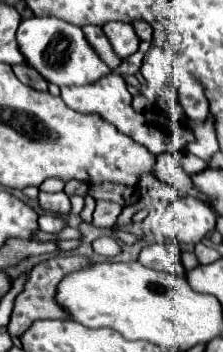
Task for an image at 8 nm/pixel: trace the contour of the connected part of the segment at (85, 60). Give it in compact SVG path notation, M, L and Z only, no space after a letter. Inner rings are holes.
M29 18L19 24L17 42L27 58L29 66L33 66L47 82L57 86L73 86L73 84L91 84L109 72L101 72L101 58L85 40L79 26L73 26L59 18Z

